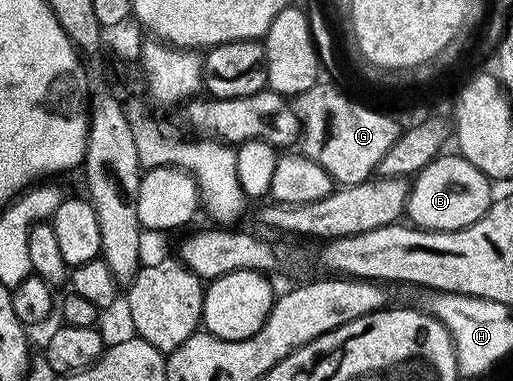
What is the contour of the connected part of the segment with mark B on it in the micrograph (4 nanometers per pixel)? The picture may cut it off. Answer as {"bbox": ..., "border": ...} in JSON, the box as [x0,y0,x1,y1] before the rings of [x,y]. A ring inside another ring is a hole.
{"bbox":[407,153,494,231],"border":[[[441,153],[411,180],[407,218],[412,218],[409,220],[425,231],[466,229],[466,225],[474,225],[474,221],[478,221],[488,211],[494,201],[492,187],[493,180],[484,175],[482,169],[474,169],[474,165],[470,165],[463,155]]]}

